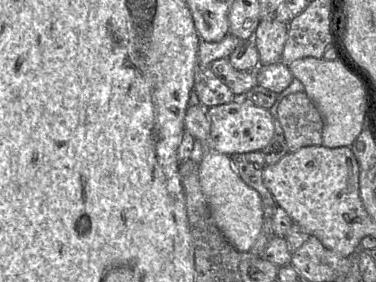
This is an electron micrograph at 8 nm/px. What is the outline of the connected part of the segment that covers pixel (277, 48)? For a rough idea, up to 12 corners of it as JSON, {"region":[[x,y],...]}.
{"region":[[261,20],[253,36],[260,66],[281,61],[288,24]]}

